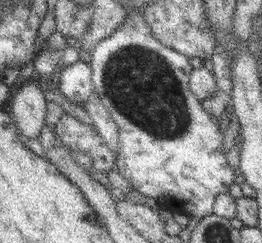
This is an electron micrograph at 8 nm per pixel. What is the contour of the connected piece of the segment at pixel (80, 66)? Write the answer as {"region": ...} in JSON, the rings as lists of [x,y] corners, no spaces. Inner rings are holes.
{"region":[[[79,60],[64,66],[60,73],[58,88],[70,102],[83,107],[95,95],[91,64]]]}

